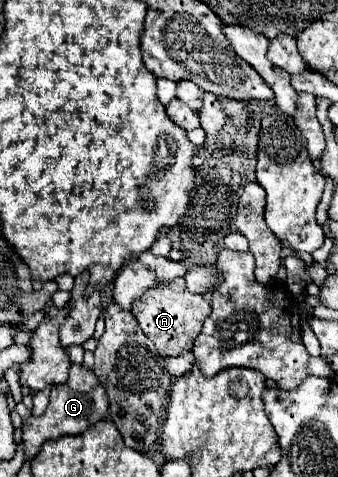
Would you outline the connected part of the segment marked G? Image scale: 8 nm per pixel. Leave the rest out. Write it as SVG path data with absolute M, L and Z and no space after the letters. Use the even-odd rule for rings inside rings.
M72 364L68 382L66 384L56 384L52 388L50 404L48 404L46 412L38 418L32 416L28 422L24 422L22 440L24 440L26 456L34 458L40 452L40 448L46 440L56 440L60 436L82 434L84 430L88 430L88 426L96 424L100 420L106 420L108 418L108 408L110 408L110 400L106 396L104 386L94 376L94 370L84 368L84 364Z

